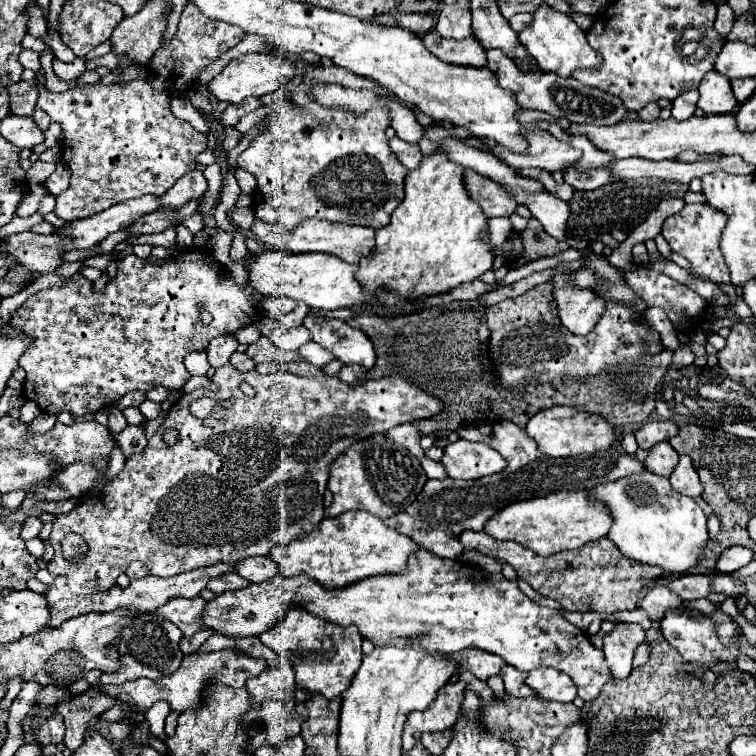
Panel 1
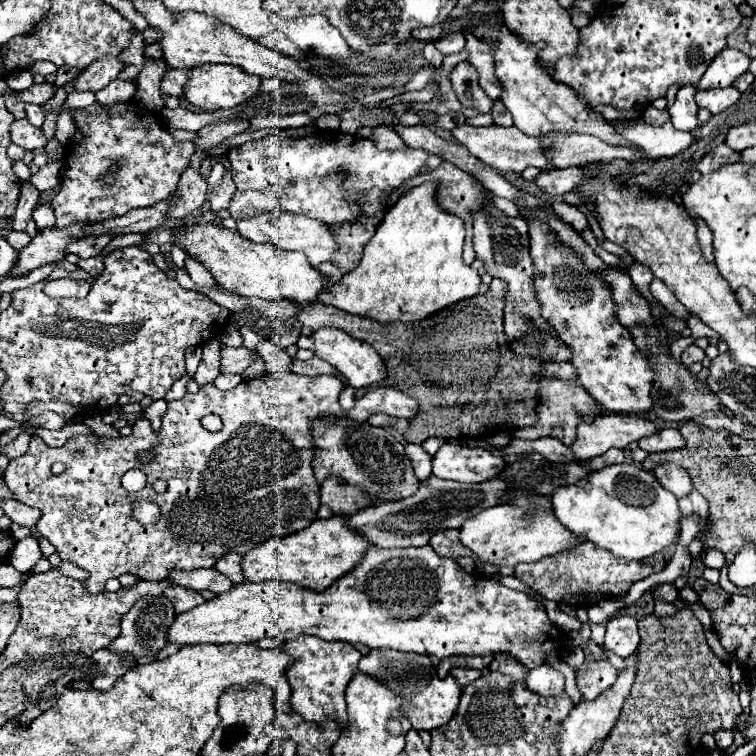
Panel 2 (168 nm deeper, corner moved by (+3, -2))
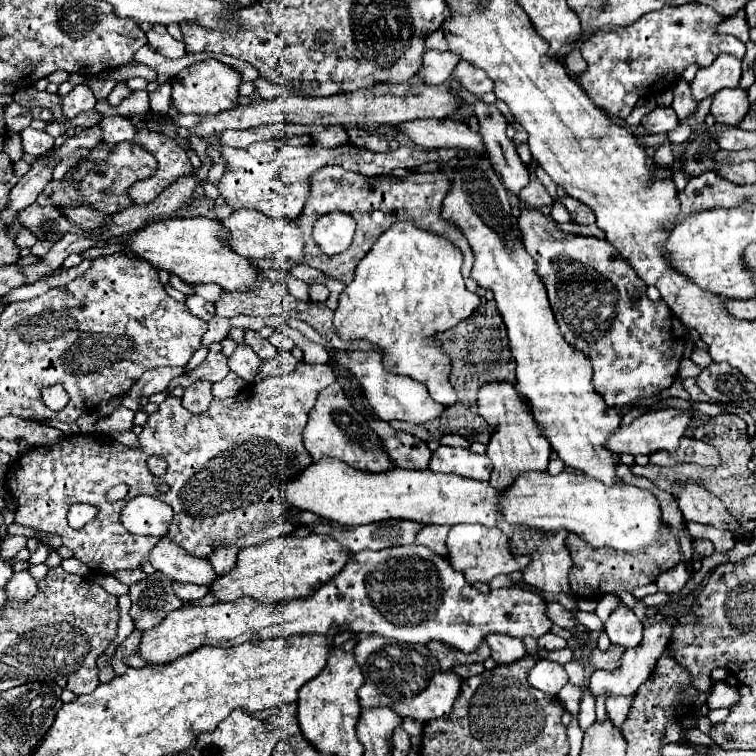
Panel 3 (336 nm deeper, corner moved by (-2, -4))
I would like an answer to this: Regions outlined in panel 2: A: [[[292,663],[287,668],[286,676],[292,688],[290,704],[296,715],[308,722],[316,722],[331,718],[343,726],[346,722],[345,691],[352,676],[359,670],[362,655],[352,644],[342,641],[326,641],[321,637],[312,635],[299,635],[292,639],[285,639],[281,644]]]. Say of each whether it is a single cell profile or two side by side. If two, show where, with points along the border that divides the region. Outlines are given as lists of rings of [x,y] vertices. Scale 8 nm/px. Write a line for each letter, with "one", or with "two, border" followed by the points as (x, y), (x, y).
A: one

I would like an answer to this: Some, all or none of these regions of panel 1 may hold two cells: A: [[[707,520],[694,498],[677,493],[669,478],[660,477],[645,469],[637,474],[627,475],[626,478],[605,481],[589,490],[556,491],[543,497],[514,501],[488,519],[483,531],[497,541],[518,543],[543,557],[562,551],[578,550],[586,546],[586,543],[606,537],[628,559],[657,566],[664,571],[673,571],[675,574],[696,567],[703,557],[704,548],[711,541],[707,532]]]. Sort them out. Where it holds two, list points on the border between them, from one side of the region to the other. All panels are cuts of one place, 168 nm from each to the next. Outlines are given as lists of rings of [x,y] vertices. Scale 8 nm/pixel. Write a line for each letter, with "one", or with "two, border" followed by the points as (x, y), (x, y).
A: two, border (588, 490), (587, 496), (593, 502), (600, 503), (611, 517), (611, 524), (606, 536)

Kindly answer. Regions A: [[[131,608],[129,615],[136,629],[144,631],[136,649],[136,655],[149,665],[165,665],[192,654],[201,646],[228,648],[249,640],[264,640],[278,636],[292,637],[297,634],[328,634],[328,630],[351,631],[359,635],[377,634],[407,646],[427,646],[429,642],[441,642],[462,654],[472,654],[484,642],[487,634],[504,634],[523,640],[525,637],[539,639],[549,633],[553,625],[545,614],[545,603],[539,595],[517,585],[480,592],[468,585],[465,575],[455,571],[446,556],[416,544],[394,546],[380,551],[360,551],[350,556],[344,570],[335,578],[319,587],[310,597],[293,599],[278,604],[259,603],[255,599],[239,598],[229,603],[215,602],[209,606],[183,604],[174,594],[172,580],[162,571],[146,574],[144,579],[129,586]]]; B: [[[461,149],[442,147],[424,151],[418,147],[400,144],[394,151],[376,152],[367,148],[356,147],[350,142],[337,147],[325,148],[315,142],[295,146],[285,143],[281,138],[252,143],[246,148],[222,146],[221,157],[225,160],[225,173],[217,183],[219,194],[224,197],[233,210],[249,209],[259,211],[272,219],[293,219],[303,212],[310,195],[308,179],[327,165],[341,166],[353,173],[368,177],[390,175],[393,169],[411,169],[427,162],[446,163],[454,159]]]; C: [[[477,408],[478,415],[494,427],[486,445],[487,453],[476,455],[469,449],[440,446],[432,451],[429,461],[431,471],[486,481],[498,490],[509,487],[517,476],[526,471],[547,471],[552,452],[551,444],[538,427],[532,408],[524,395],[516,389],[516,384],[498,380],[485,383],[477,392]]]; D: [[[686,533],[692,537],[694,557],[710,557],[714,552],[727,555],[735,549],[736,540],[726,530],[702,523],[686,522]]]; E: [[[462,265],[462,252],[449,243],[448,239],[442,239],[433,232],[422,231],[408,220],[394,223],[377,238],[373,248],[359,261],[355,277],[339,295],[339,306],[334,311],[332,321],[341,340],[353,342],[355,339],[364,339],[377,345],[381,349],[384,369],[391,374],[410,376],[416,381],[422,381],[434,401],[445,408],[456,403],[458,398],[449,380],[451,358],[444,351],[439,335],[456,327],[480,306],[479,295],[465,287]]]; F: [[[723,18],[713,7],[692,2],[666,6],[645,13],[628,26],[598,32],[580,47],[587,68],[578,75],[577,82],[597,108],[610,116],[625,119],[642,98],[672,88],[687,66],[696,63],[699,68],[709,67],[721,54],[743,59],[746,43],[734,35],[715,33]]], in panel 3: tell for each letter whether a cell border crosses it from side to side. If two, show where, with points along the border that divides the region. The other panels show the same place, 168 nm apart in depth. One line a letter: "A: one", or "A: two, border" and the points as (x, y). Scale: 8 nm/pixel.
A: two, border (183, 604), (172, 610), (158, 624), (144, 632)
B: one
C: two, border (486, 454), (492, 464), (488, 481)
D: two, border (693, 540), (698, 537), (704, 537), (712, 544), (715, 551)
E: one
F: one

